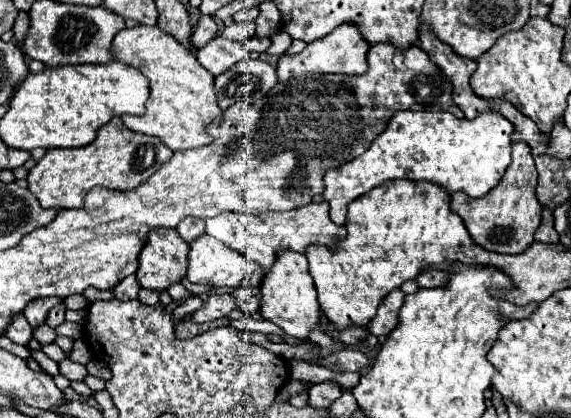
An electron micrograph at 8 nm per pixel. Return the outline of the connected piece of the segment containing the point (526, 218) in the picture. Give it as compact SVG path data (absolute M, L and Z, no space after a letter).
M513 143L511 163L497 187L493 187L483 199L467 199L463 193L451 195L451 211L463 219L471 239L487 251L523 253L533 243L533 233L541 223L543 207L535 199L535 183L537 171L529 147L525 143Z

